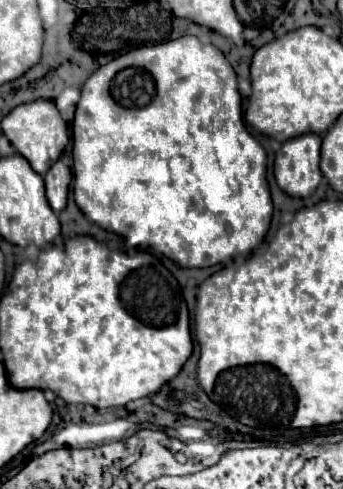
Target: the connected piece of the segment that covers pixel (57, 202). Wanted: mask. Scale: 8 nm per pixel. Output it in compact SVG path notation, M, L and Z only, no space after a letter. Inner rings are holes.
M60 160L56 164L52 164L52 168L44 174L44 182L46 182L46 198L52 206L54 212L64 210L66 206L66 198L68 198L68 186L72 180L72 172L68 166L64 166Z

